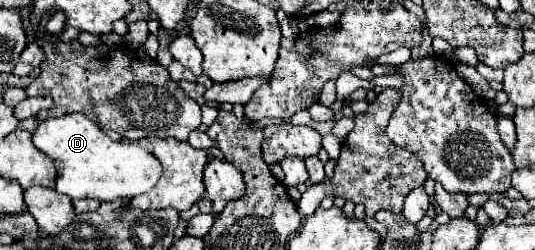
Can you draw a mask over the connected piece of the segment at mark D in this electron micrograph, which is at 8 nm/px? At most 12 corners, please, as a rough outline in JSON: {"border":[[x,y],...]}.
{"border":[[81,113],[39,123],[33,145],[55,159],[71,199],[147,193],[161,165],[113,141]]}

